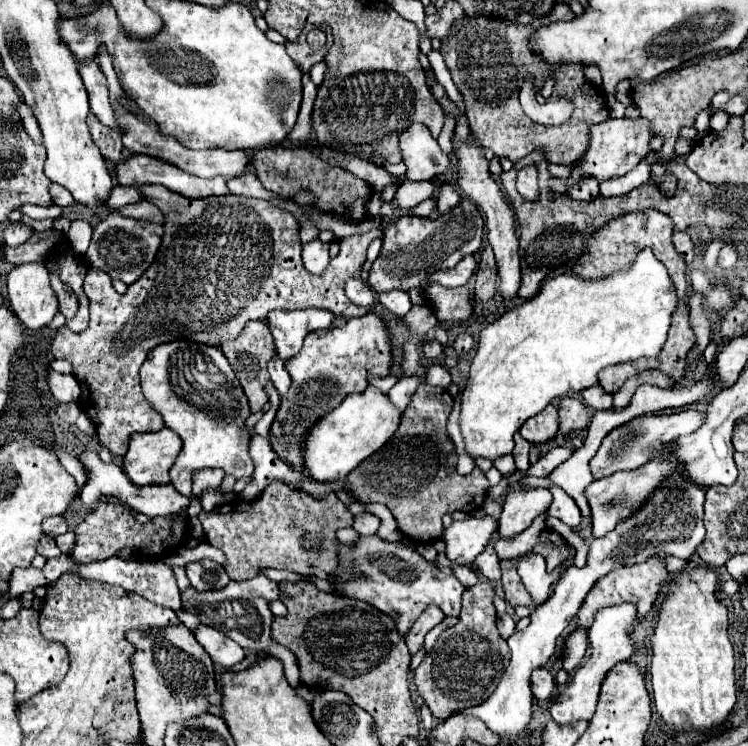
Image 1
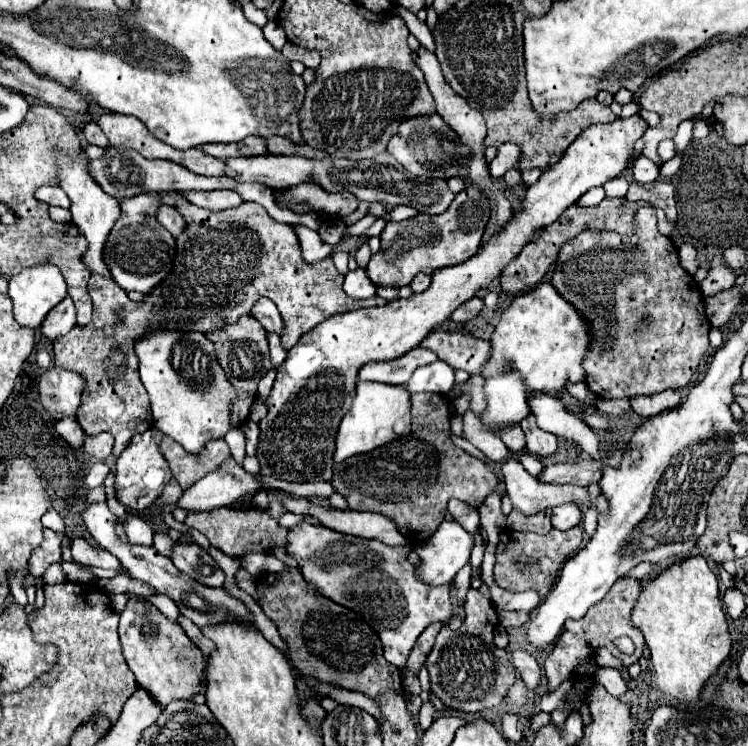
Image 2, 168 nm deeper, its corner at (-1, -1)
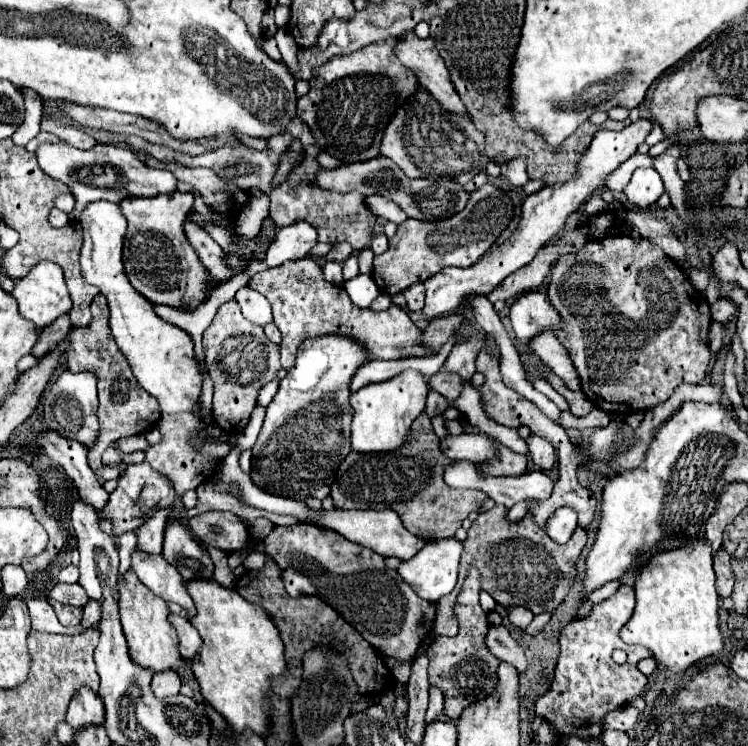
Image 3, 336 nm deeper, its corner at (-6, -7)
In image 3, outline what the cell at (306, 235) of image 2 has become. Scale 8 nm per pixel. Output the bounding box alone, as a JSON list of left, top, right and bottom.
[256,221,318,271]

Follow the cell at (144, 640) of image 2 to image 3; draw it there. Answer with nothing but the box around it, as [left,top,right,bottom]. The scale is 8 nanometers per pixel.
[120,569,184,673]

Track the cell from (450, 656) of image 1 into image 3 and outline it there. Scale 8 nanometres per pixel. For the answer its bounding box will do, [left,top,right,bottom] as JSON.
[428,567,500,719]

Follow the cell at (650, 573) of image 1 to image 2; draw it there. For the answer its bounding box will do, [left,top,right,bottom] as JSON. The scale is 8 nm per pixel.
[543,579,645,703]

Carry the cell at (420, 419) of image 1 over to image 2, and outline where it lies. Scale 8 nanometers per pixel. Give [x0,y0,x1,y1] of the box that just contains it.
[331,393,497,545]

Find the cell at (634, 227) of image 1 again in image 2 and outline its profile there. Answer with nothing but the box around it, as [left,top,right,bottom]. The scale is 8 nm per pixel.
[551,205,711,399]

